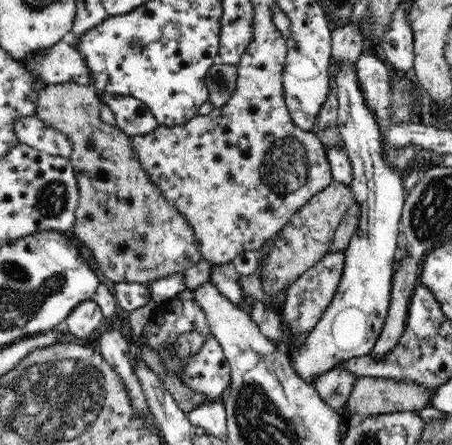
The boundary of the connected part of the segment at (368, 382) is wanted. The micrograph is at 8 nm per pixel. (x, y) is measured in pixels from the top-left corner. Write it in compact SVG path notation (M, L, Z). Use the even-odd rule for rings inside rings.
M356 376L347 397L347 409L356 417L380 412L417 412L424 405L429 405L427 401L430 396L430 389L424 389L413 382Z

